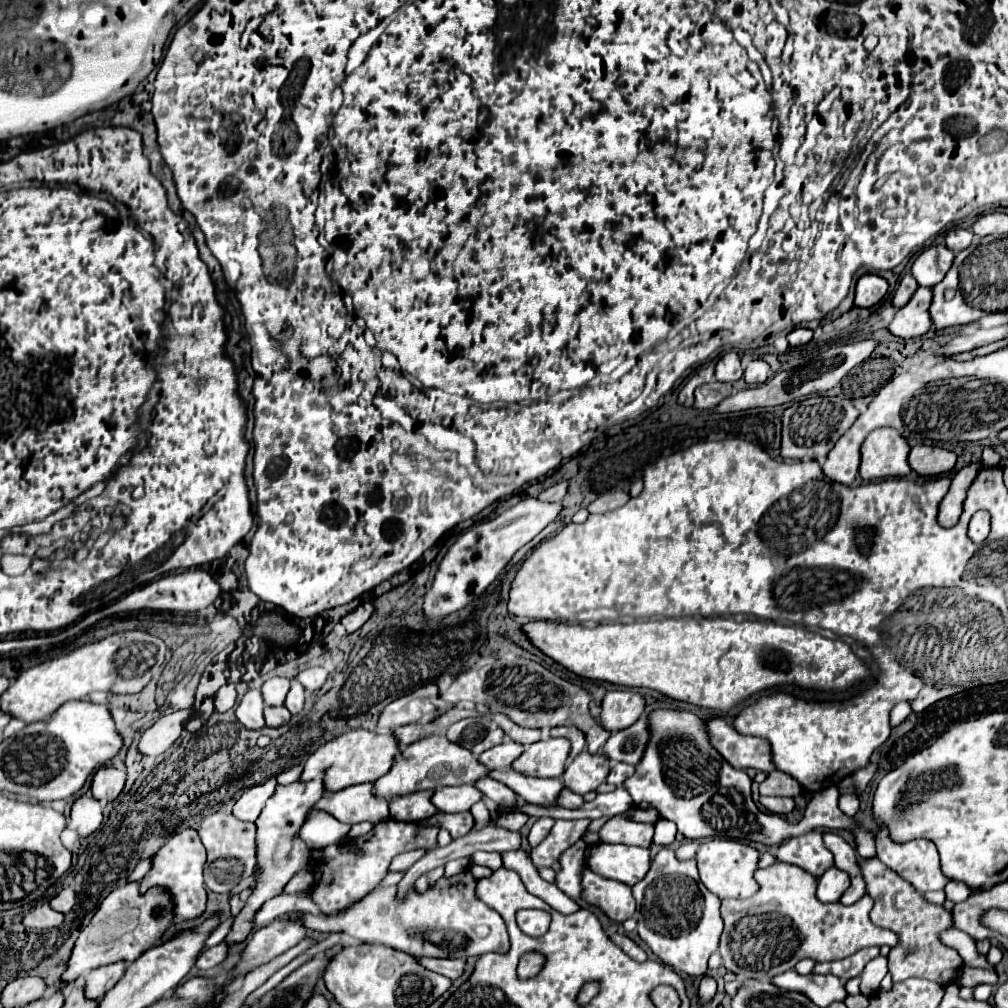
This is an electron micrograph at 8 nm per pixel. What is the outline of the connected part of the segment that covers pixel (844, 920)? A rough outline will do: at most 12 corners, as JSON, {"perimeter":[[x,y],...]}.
{"perimeter":[[775,862],[721,900],[723,966],[771,980],[799,960],[895,946],[873,900],[823,904]]}

